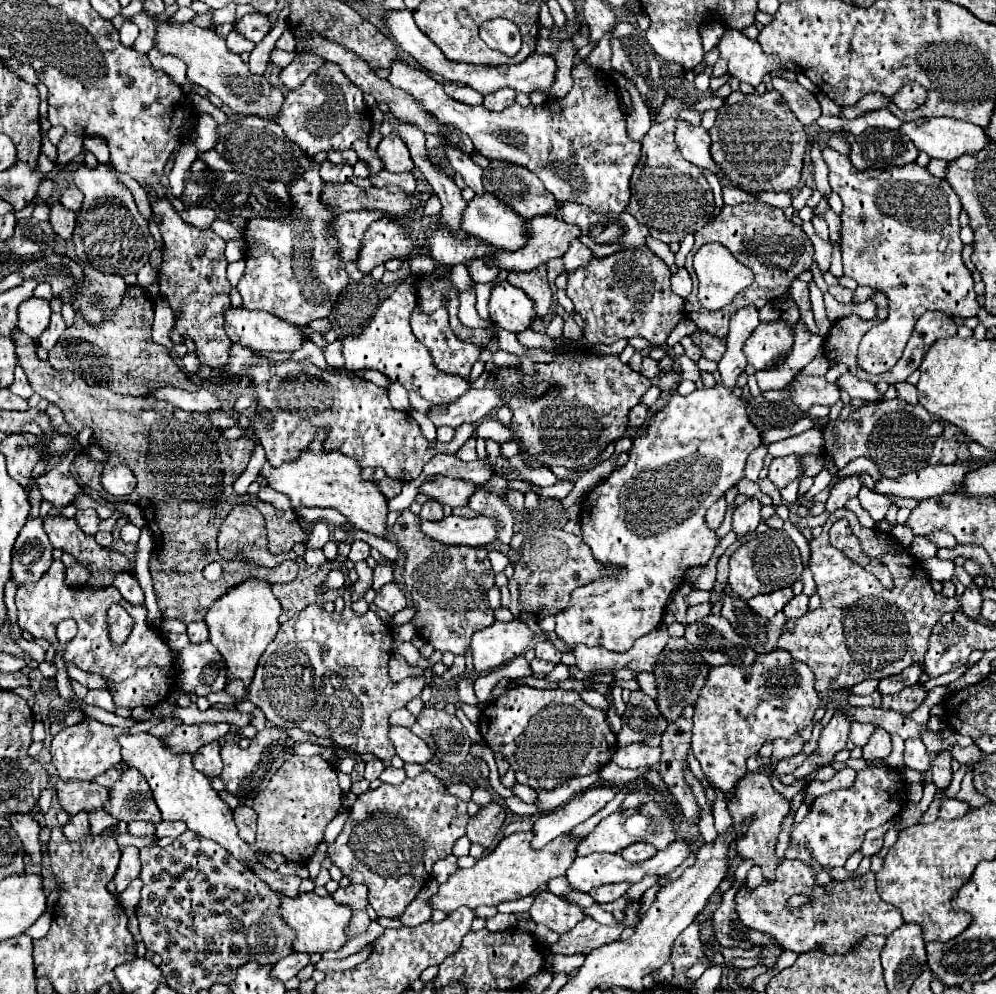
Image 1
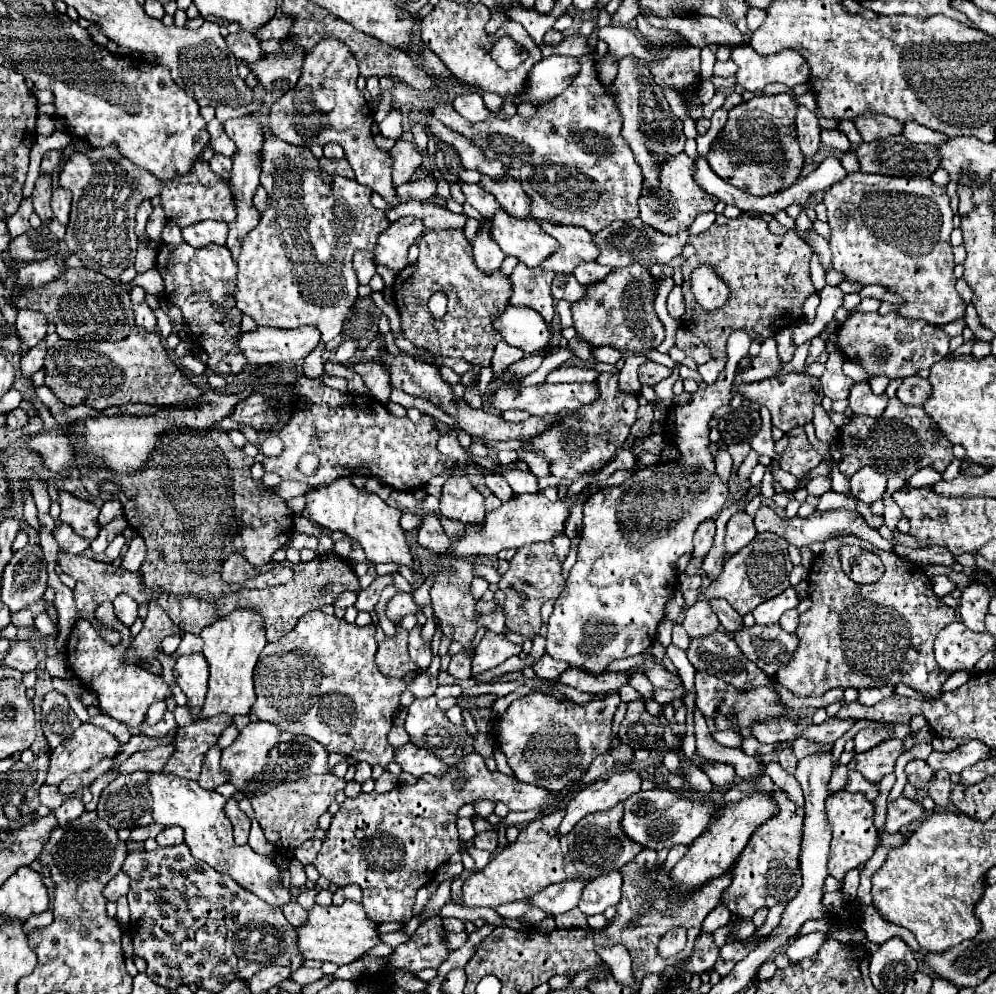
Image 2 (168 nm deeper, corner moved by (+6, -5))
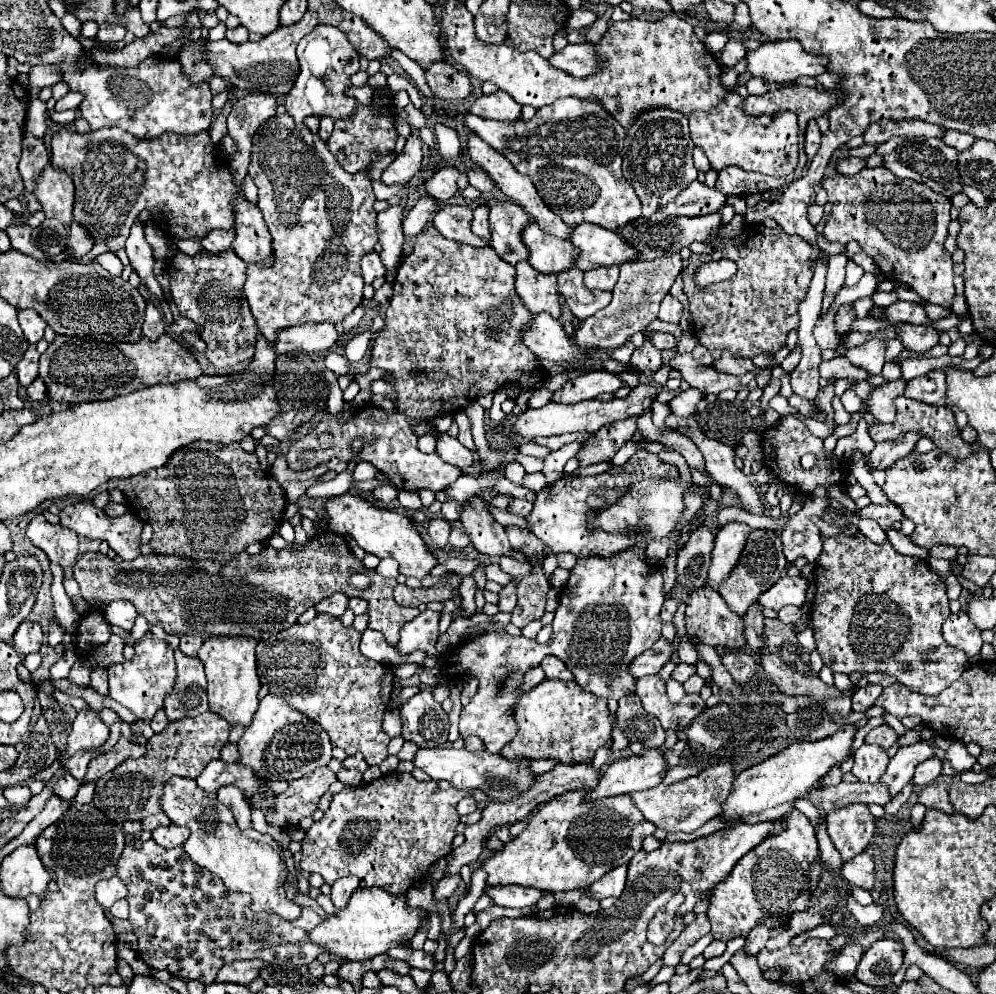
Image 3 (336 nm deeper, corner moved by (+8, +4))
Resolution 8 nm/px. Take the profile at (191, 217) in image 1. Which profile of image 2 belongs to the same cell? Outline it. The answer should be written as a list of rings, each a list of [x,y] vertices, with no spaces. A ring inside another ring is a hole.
[[[200,221],[182,231],[182,237],[188,245],[202,249],[208,245],[226,245],[228,237],[228,225],[220,221]]]

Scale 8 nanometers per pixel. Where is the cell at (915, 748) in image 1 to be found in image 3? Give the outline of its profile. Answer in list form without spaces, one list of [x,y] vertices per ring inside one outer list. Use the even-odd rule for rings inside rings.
[[[928,758],[928,760],[924,760],[924,762],[920,762],[916,766],[916,772],[914,772],[912,782],[916,786],[922,786],[924,788],[924,786],[932,784],[940,776],[940,772],[942,772],[942,760],[940,758]]]

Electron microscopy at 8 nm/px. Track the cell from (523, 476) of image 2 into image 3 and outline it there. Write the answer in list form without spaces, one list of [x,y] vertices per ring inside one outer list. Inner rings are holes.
[[[536,472],[536,474],[524,474],[524,486],[526,488],[530,488],[532,492],[536,492],[536,490],[542,490],[544,486],[546,486],[546,480],[544,480],[544,476],[542,476],[542,472]]]

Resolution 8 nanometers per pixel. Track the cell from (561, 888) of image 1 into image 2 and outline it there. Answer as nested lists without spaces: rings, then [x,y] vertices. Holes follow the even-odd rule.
[[[518,901],[518,903],[510,903],[510,905],[500,905],[498,909],[494,909],[500,917],[510,917],[516,919],[520,915],[524,915],[530,909],[530,905],[526,901]]]

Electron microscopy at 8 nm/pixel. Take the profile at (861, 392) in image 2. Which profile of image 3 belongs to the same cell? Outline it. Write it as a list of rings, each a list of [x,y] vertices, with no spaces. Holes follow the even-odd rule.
[[[892,380],[892,382],[884,382],[882,386],[876,386],[870,392],[870,396],[864,400],[868,412],[880,422],[892,422],[896,414],[892,400],[902,392],[904,392],[904,380]]]

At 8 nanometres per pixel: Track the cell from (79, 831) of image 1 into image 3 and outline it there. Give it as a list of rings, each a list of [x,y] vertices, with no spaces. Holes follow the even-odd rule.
[[[66,774],[66,776],[64,776],[62,780],[58,780],[58,784],[54,786],[54,794],[56,794],[60,800],[72,804],[74,798],[76,798],[78,788],[80,788],[80,784],[76,782],[76,778],[72,778],[70,774]]]

